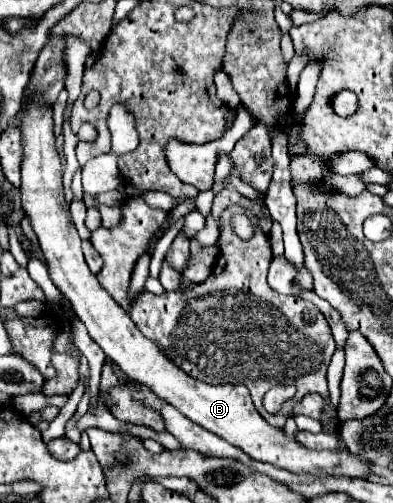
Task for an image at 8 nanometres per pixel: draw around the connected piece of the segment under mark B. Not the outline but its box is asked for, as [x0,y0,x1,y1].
[17,95,371,479]

